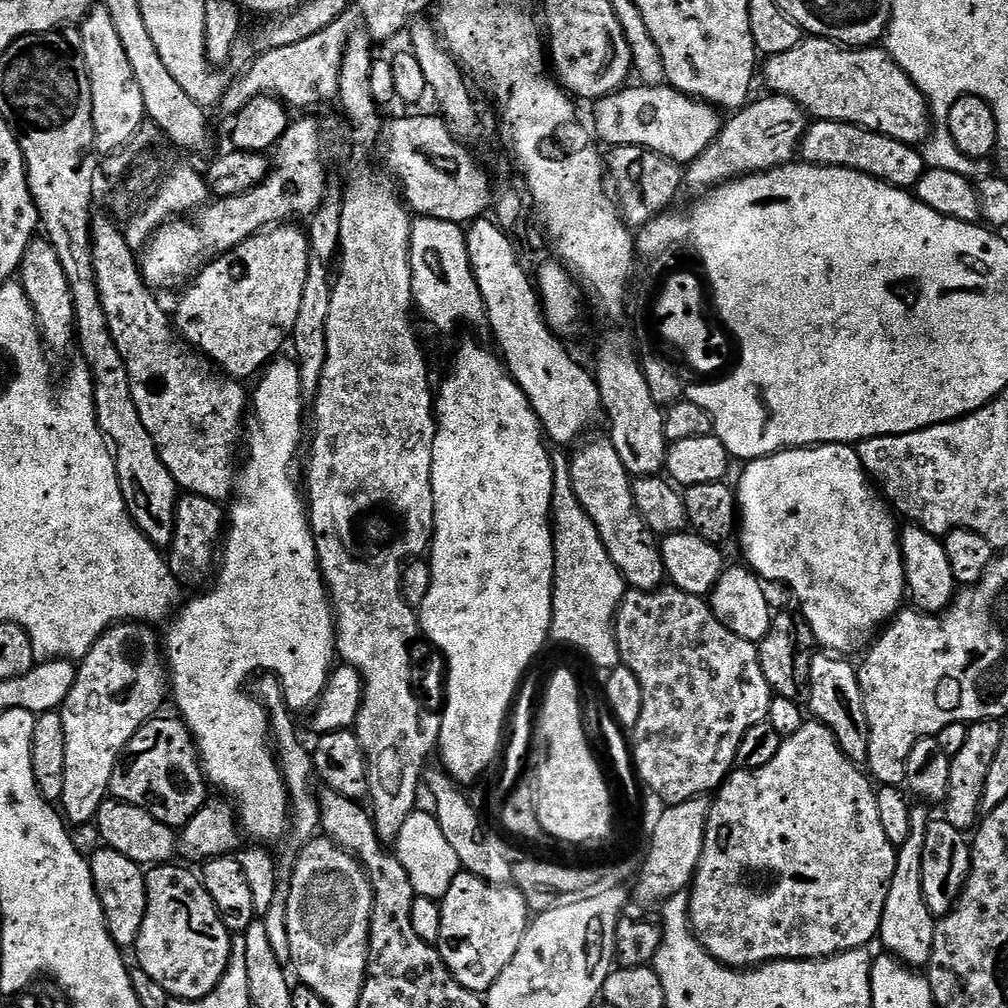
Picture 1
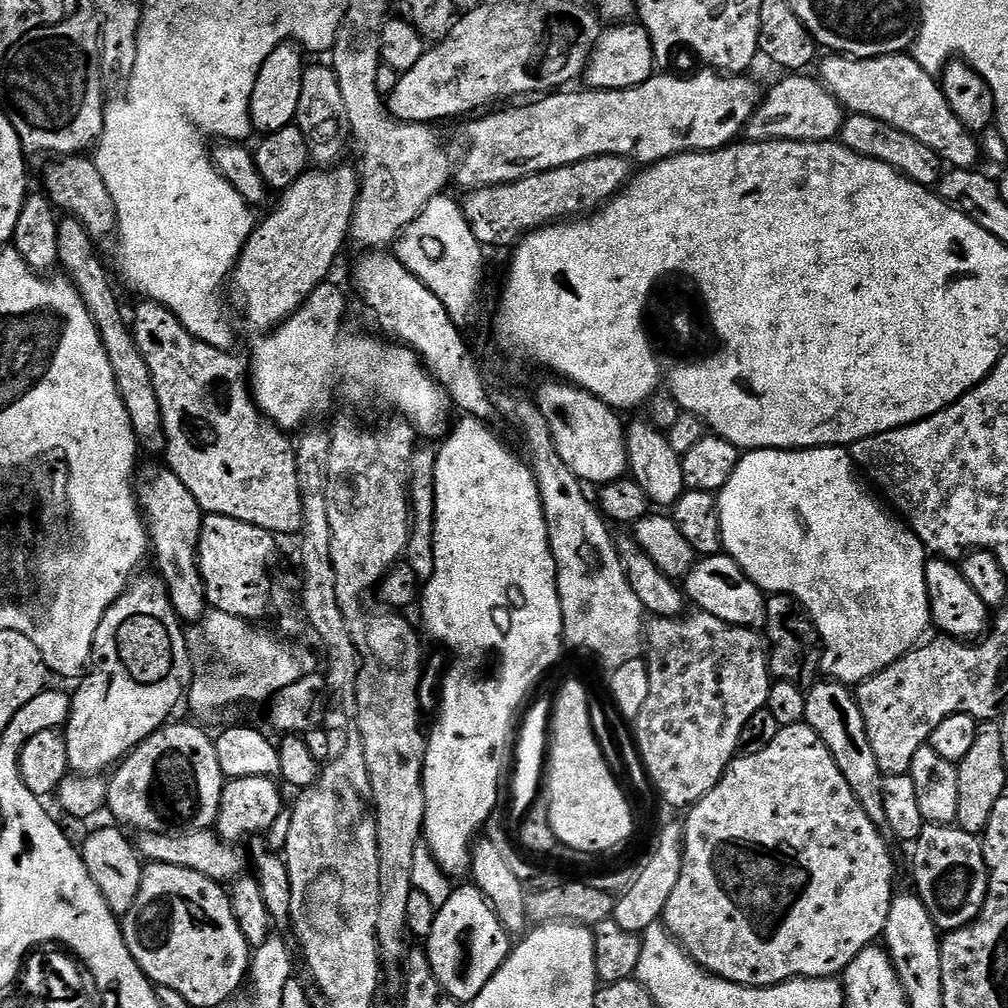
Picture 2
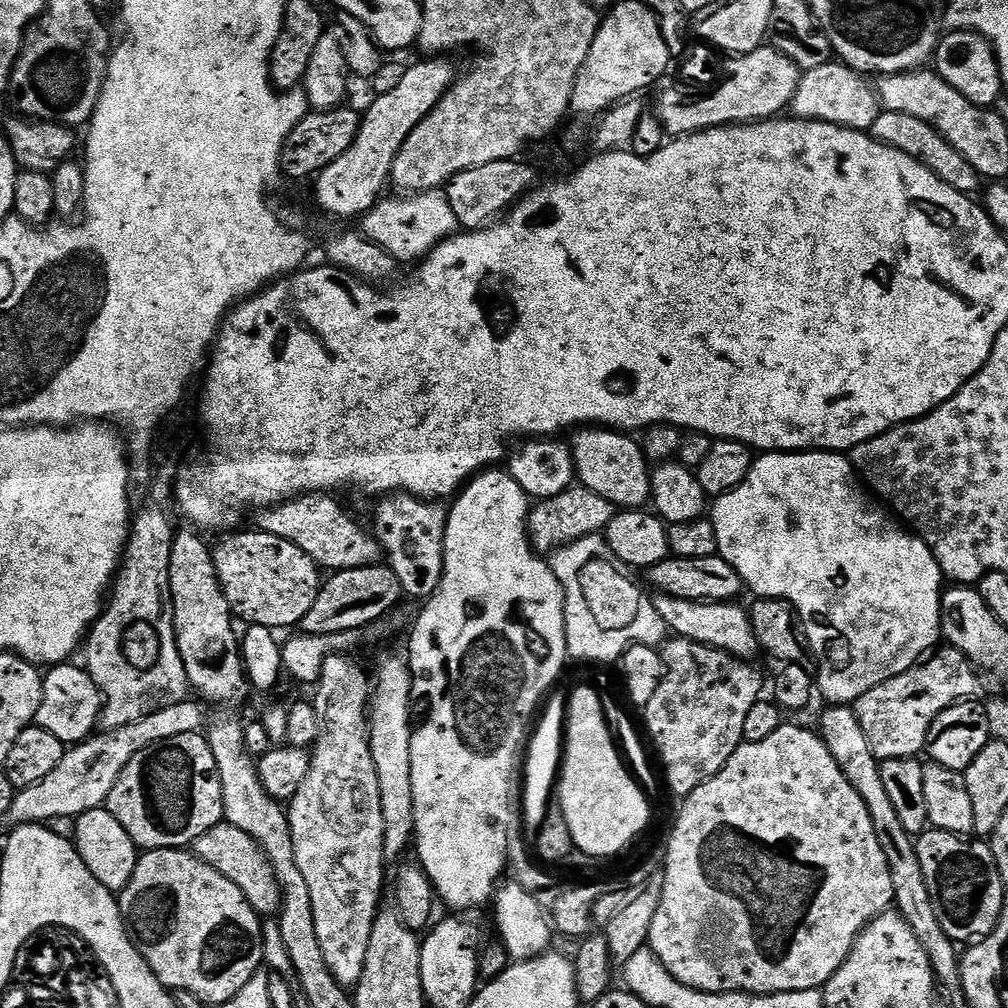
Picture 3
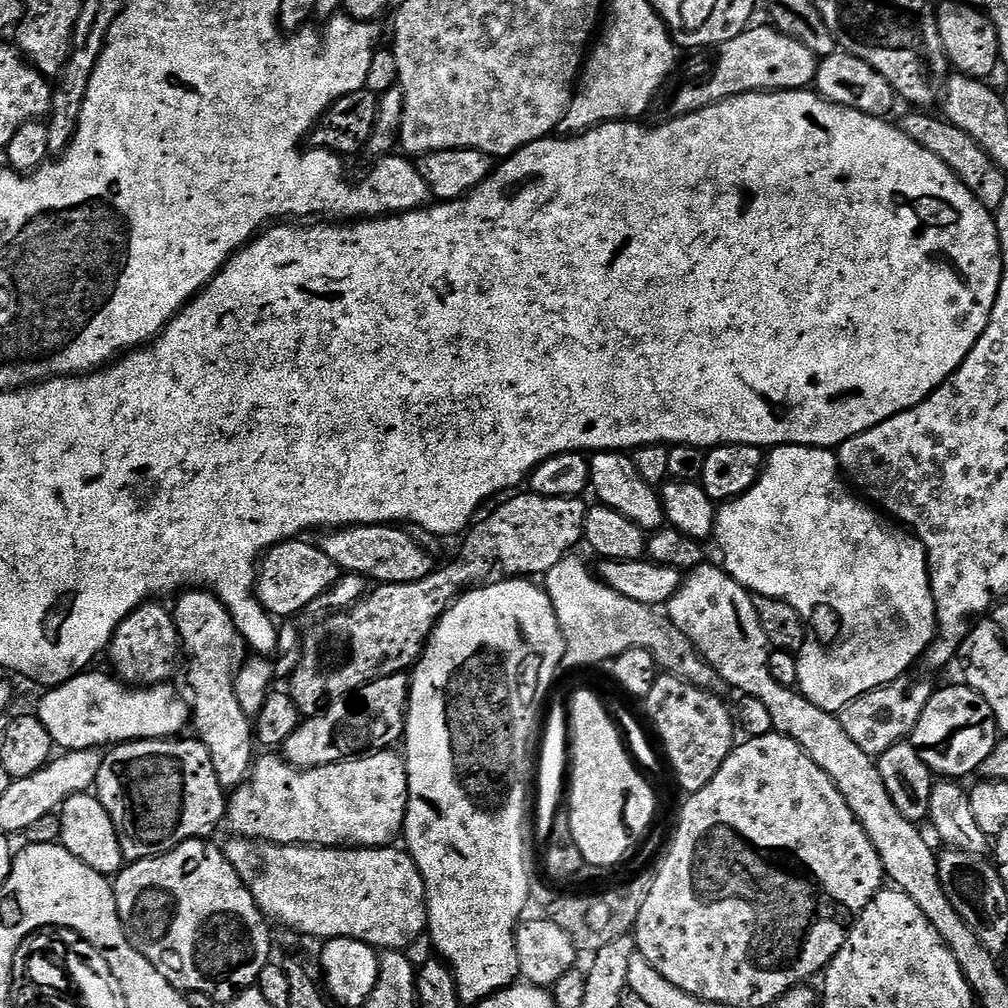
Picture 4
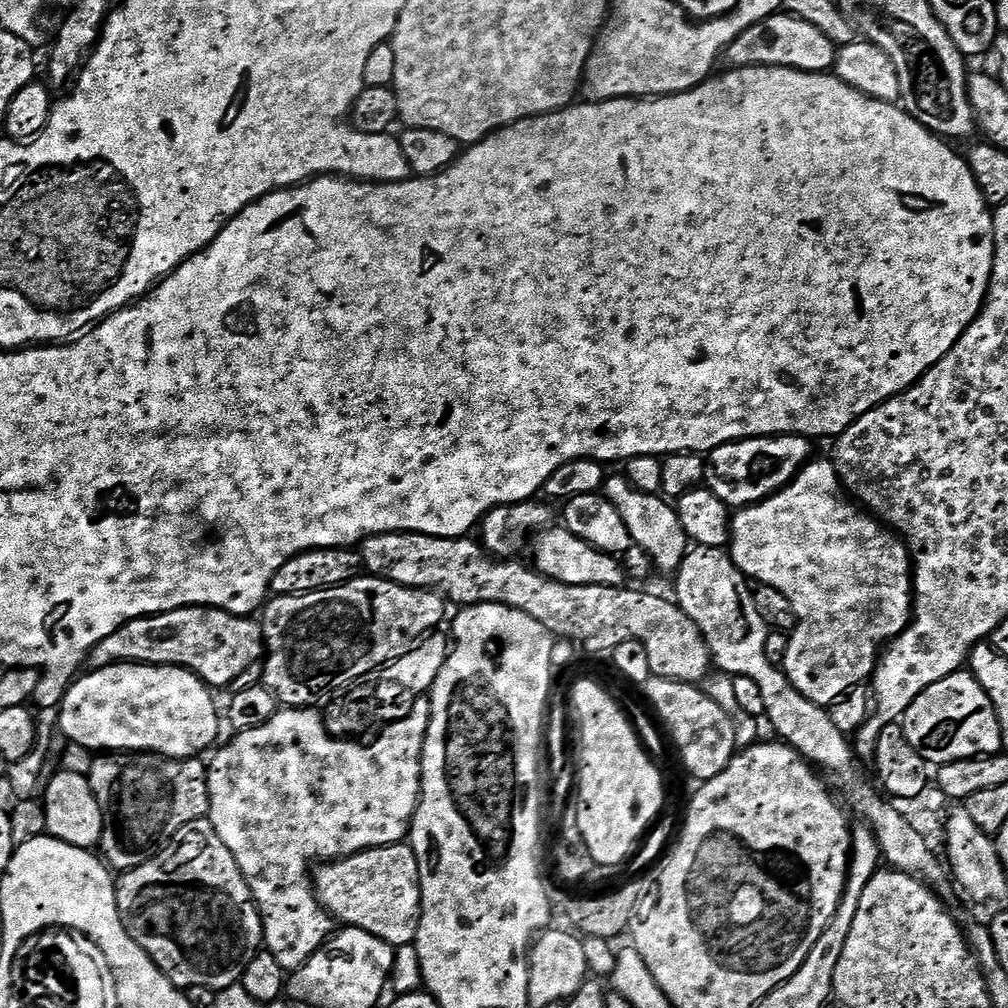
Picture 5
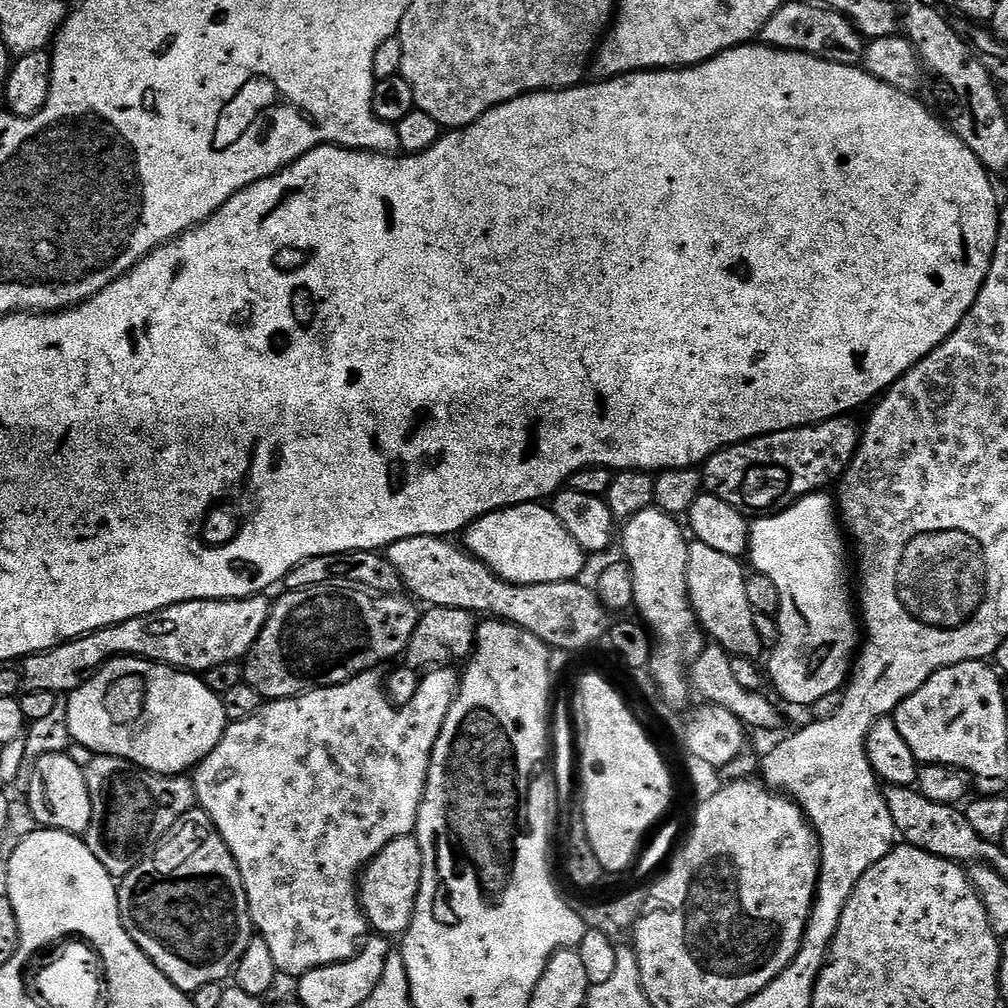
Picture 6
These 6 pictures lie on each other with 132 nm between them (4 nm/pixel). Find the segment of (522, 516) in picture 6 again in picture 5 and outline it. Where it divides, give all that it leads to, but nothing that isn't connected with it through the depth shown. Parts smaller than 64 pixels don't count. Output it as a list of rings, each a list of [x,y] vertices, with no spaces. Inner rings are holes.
[[[549,526],[537,531],[530,540],[530,552],[535,571],[549,580],[570,586],[610,586],[621,587],[625,583],[624,565],[611,552],[599,552],[594,546],[582,542],[570,530],[563,526]],[[557,527],[557,528],[556,528]],[[536,563],[536,564],[535,564]]]

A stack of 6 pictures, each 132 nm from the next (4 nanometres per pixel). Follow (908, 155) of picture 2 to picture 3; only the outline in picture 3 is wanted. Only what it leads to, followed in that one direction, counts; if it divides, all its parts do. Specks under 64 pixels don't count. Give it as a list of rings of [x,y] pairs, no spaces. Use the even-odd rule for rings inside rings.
[[[884,108],[878,114],[878,118],[874,118],[870,134],[878,142],[894,146],[894,150],[902,150],[902,154],[910,154],[910,158],[922,162],[922,166],[938,174],[938,178],[946,182],[946,186],[954,186],[954,190],[969,194],[981,191],[982,177],[974,170],[974,166],[970,166],[970,162],[966,162],[966,158],[962,158],[962,154],[958,154],[958,150],[954,150],[954,146],[950,146],[950,142],[946,142],[946,138],[942,138],[938,130],[934,130],[934,126],[922,122],[922,118],[914,118],[914,114],[902,114],[898,110]]]

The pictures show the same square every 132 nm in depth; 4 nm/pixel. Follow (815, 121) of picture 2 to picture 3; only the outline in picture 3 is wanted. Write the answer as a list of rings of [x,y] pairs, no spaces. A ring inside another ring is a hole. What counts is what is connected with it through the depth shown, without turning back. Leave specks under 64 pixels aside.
[[[829,62],[807,69],[801,75],[798,90],[792,99],[791,115],[802,120],[821,120],[843,128],[857,128],[859,132],[868,132],[874,126],[874,118],[878,118],[882,111],[882,105],[873,85],[864,80],[867,79],[861,73],[843,62]]]

